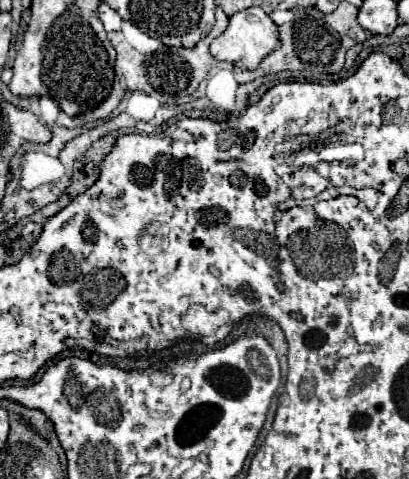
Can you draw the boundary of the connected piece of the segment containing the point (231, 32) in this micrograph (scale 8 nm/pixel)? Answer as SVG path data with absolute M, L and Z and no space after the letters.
M250 7L250 9L238 11L230 17L230 23L228 23L226 31L210 43L210 53L218 61L230 61L230 63L236 63L244 69L256 69L260 65L260 61L270 51L276 49L276 45L278 45L278 27L276 27L276 23L260 7Z

